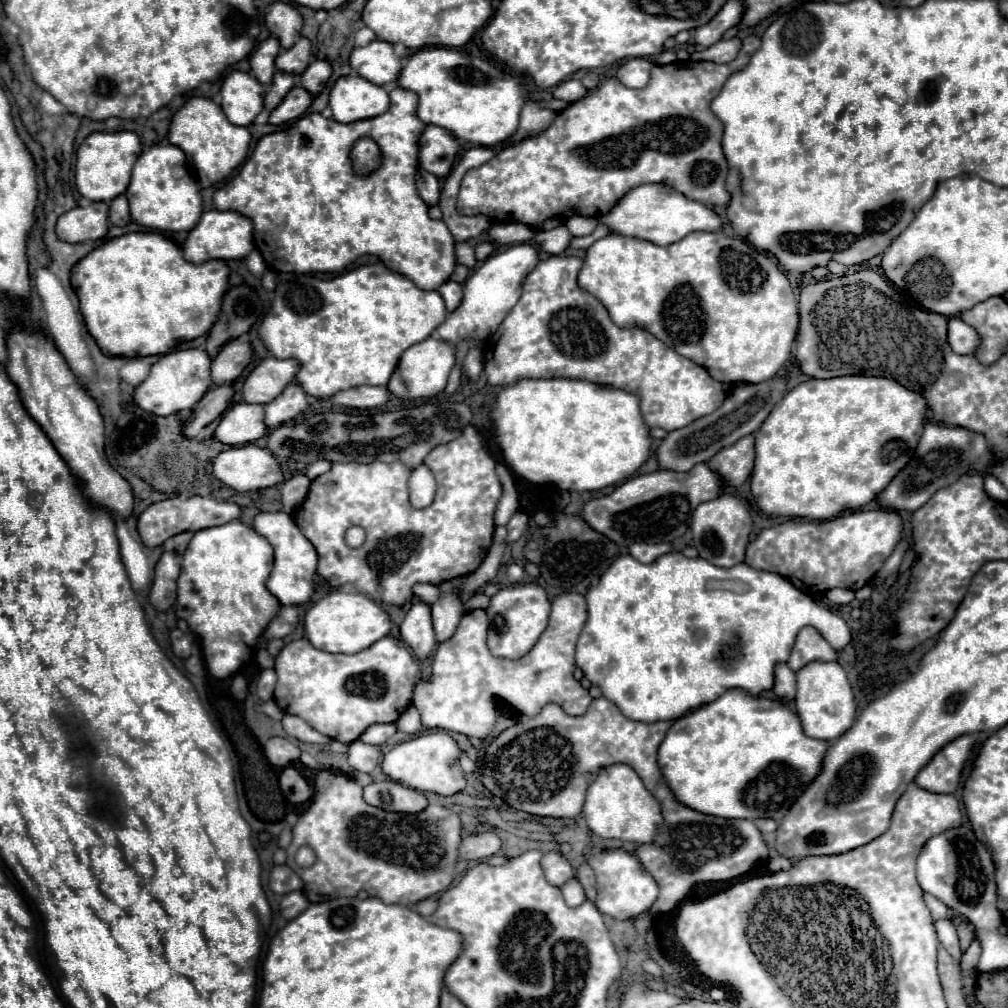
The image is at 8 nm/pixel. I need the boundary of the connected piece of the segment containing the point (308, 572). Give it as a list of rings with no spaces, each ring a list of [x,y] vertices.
[[[261,512],[253,520],[253,528],[263,538],[267,538],[275,550],[275,566],[267,582],[269,592],[275,594],[283,606],[305,604],[315,592],[313,576],[317,570],[317,552],[313,544],[301,534],[299,526],[293,522],[293,518],[287,512]]]

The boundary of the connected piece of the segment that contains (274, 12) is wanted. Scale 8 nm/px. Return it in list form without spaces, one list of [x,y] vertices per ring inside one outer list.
[[[275,2],[265,16],[265,24],[279,38],[283,48],[291,48],[303,28],[303,16],[291,4]]]

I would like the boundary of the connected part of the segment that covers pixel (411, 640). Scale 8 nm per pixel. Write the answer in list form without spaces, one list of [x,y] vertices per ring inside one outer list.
[[[415,600],[401,624],[401,638],[413,650],[413,656],[425,660],[437,646],[437,638],[431,624],[431,606]]]

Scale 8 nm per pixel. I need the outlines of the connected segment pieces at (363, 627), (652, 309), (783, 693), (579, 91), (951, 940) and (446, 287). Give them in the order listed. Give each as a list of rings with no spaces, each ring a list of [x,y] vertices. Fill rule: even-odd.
[[[335,590],[321,598],[305,614],[305,638],[319,650],[355,654],[385,638],[391,630],[391,616],[369,596],[361,592]]]
[[[691,232],[683,240],[657,246],[647,240],[609,234],[587,248],[585,264],[579,272],[579,286],[597,296],[611,320],[621,328],[643,328],[663,344],[705,366],[719,382],[765,382],[773,378],[791,354],[799,314],[797,296],[781,268],[751,242],[731,238],[723,232]],[[717,314],[717,350],[715,350],[715,316]]]
[[[785,662],[775,666],[775,686],[773,686],[773,692],[783,702],[791,702],[795,698],[795,672]]]
[[[571,78],[571,80],[565,80],[561,82],[555,90],[553,90],[553,98],[557,100],[565,100],[565,102],[575,102],[579,98],[583,98],[587,94],[587,88],[577,80],[577,78]]]
[[[933,920],[935,922],[935,932],[941,940],[941,944],[945,946],[945,950],[955,958],[959,960],[961,958],[961,948],[959,948],[959,938],[957,938],[957,932],[955,932],[955,926],[951,924],[951,920]]]
[[[447,280],[445,284],[441,284],[439,294],[443,296],[443,300],[447,304],[447,312],[453,312],[463,298],[463,288],[461,288],[461,284],[457,284],[453,280]]]

